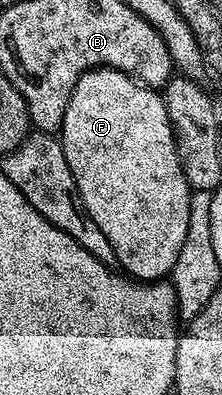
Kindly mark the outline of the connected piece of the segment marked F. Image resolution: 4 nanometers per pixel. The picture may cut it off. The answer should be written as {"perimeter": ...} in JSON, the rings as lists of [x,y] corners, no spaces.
{"perimeter":[[[91,68],[78,78],[78,86],[74,86],[74,94],[70,94],[70,106],[66,106],[58,139],[64,147],[66,162],[70,162],[70,174],[74,174],[88,216],[94,218],[98,230],[106,234],[106,242],[114,246],[116,264],[140,282],[160,282],[171,277],[174,262],[178,262],[178,250],[182,250],[182,242],[186,242],[193,190],[182,170],[163,95],[124,72]]]}

